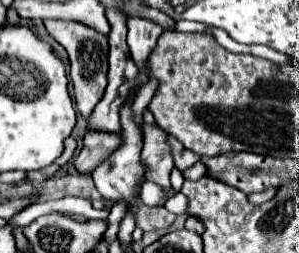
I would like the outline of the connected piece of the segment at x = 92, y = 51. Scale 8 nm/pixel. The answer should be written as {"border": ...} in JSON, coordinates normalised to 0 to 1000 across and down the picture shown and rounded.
{"border":[[[144,83],[157,130],[217,186],[231,209],[231,249],[237,249],[237,320],[244,320],[244,360],[251,360],[251,423],[278,470],[304,455],[304,431],[331,407],[331,383],[344,383],[344,352],[358,344],[358,202],[365,170],[358,146],[324,130],[318,115],[298,115],[271,91],[237,91],[237,83]]]}

